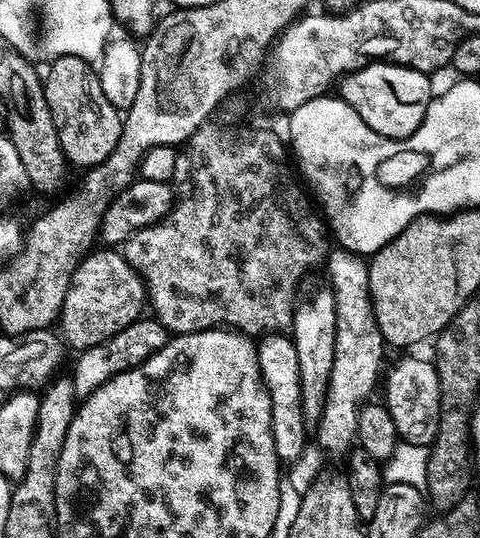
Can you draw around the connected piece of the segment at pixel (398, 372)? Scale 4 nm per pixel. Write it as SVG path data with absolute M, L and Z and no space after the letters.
M404 357L396 362L384 377L383 402L392 421L396 424L399 438L403 441L427 446L433 441L438 430L439 411L439 375L431 360L416 357Z

